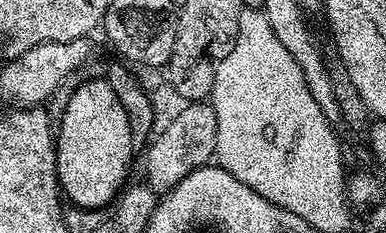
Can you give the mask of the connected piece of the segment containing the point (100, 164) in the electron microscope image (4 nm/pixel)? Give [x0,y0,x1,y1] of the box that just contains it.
[55,79,131,209]

